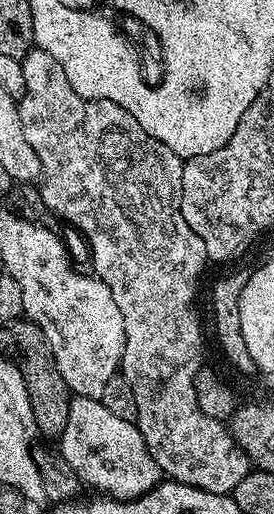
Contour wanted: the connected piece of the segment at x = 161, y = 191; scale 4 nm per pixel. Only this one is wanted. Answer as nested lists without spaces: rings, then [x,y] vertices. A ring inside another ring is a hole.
[[[34,48],[21,59],[21,67],[23,68],[25,93],[20,95],[17,111],[19,112],[19,120],[23,124],[23,136],[27,140],[27,144],[31,144],[31,148],[35,148],[35,152],[41,161],[43,177],[40,179],[39,187],[42,194],[42,204],[46,211],[50,210],[51,213],[58,214],[63,221],[70,222],[89,241],[89,250],[93,253],[92,273],[101,278],[103,284],[107,284],[107,288],[111,288],[111,296],[115,296],[115,304],[119,304],[119,312],[123,312],[125,347],[123,348],[119,372],[127,380],[127,384],[131,384],[131,392],[135,392],[135,408],[137,409],[135,421],[137,427],[141,429],[143,440],[147,444],[151,456],[155,456],[162,475],[166,479],[182,482],[195,488],[203,488],[203,492],[232,495],[235,484],[239,484],[239,480],[243,480],[243,476],[249,474],[251,458],[238,446],[237,439],[234,438],[228,425],[222,419],[212,418],[201,411],[195,396],[195,376],[203,366],[203,362],[201,362],[201,322],[197,319],[196,306],[197,281],[200,280],[205,266],[207,267],[207,259],[203,240],[199,240],[199,236],[195,236],[195,232],[181,215],[183,159],[171,148],[167,148],[167,144],[151,137],[141,127],[141,122],[135,120],[135,116],[131,116],[131,112],[119,108],[119,104],[111,104],[98,98],[79,96],[79,92],[75,92],[75,88],[71,88],[59,60],[55,60],[55,56],[51,56],[51,52]]]

